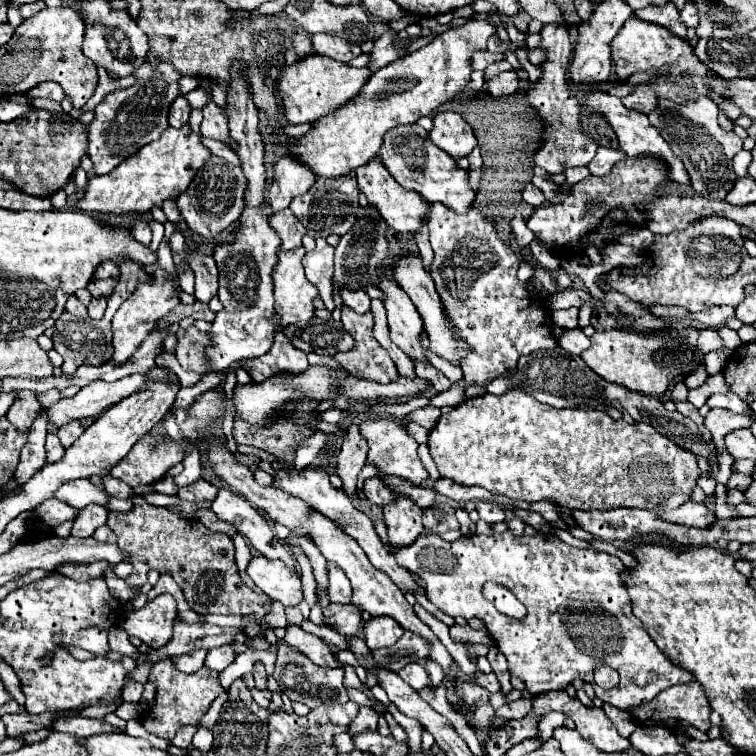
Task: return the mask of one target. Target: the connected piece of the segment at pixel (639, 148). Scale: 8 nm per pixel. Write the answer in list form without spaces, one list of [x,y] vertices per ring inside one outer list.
[[[589,92],[589,94],[579,94],[577,98],[579,98],[579,102],[581,102],[587,110],[597,110],[597,112],[607,120],[607,124],[609,124],[609,126],[613,128],[613,132],[617,134],[617,140],[619,140],[621,150],[625,150],[627,156],[631,156],[631,158],[635,158],[635,156],[645,156],[645,154],[657,156],[657,158],[661,158],[661,160],[667,162],[667,166],[669,166],[669,180],[679,182],[679,184],[689,184],[689,176],[687,176],[687,172],[685,172],[685,168],[683,168],[683,162],[671,152],[671,148],[669,148],[669,144],[663,140],[663,136],[649,124],[647,114],[637,112],[637,110],[627,110],[617,96],[611,96],[611,94],[607,94],[607,92]]]

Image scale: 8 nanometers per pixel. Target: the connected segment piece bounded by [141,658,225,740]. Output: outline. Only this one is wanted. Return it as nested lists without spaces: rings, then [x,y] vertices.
[[[163,658],[159,662],[153,662],[147,682],[155,684],[155,702],[147,710],[143,710],[141,724],[147,732],[151,732],[159,738],[165,738],[165,740],[171,740],[175,736],[177,728],[181,728],[185,724],[199,724],[199,720],[207,712],[209,704],[219,694],[225,692],[223,686],[219,684],[219,672],[203,666],[201,670],[197,670],[193,674],[181,674],[173,666],[173,658]]]

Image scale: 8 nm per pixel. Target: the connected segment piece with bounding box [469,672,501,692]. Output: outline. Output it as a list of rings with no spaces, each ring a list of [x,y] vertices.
[[[489,672],[489,674],[483,674],[483,676],[479,676],[479,678],[475,678],[475,680],[469,680],[469,682],[475,682],[475,684],[481,684],[481,686],[483,686],[483,688],[487,688],[489,692],[499,692],[499,690],[501,690],[501,684],[499,684],[499,680],[497,680],[495,672]]]

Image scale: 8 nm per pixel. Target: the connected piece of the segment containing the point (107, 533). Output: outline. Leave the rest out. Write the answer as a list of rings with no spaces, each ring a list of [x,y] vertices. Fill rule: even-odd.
[[[101,526],[101,528],[95,530],[93,540],[95,540],[95,542],[109,542],[109,544],[115,544],[115,542],[117,542],[117,536],[113,534],[113,530],[111,530],[109,526]]]

